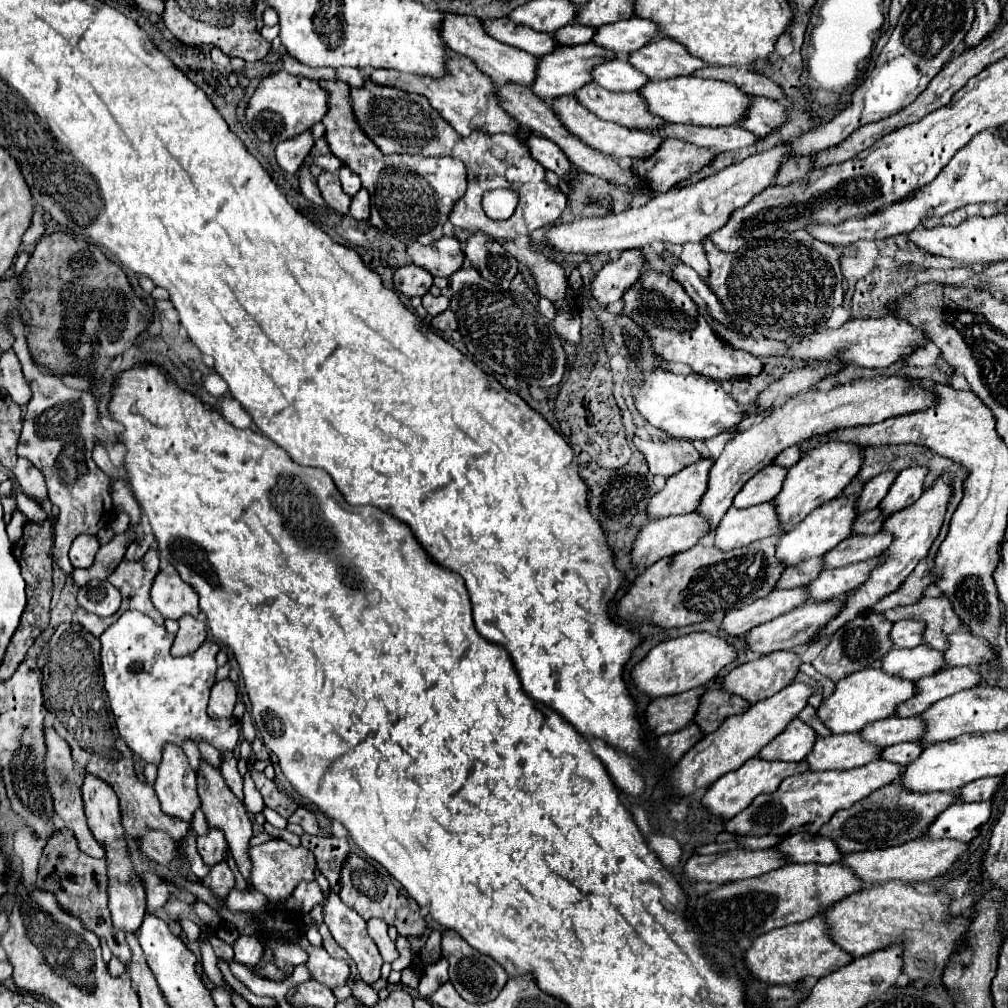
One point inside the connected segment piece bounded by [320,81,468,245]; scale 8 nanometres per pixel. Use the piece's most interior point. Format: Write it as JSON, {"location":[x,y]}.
{"location":[412,196]}

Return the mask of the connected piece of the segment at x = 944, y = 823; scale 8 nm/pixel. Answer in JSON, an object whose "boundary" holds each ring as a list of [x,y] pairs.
{"boundary":[[[992,801],[978,803],[954,803],[930,825],[926,839],[960,839],[972,841],[980,827],[990,819]]]}

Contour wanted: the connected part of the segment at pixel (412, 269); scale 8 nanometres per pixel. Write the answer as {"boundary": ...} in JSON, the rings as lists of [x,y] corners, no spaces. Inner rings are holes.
{"boundary":[[[406,265],[396,269],[394,287],[406,297],[414,297],[414,295],[422,297],[432,287],[432,275],[418,265]]]}

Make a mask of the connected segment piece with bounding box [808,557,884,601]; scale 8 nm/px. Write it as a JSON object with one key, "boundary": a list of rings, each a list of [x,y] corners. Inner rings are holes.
{"boundary":[[[884,557],[876,559],[866,559],[854,565],[846,565],[842,569],[824,569],[816,581],[808,585],[808,593],[812,601],[826,601],[826,599],[836,599],[842,597],[844,593],[856,589],[856,585],[862,585],[874,567],[882,565]]]}

